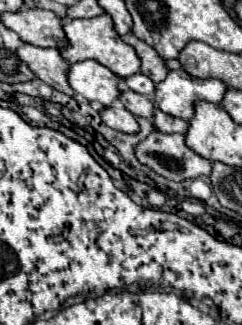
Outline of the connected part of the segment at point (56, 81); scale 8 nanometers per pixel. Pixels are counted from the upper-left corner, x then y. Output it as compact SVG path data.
M21 45L17 49L19 59L29 65L29 69L47 85L53 89L65 93L65 95L75 95L75 91L69 87L67 73L69 73L69 63L61 57L59 49L39 49L33 45Z

